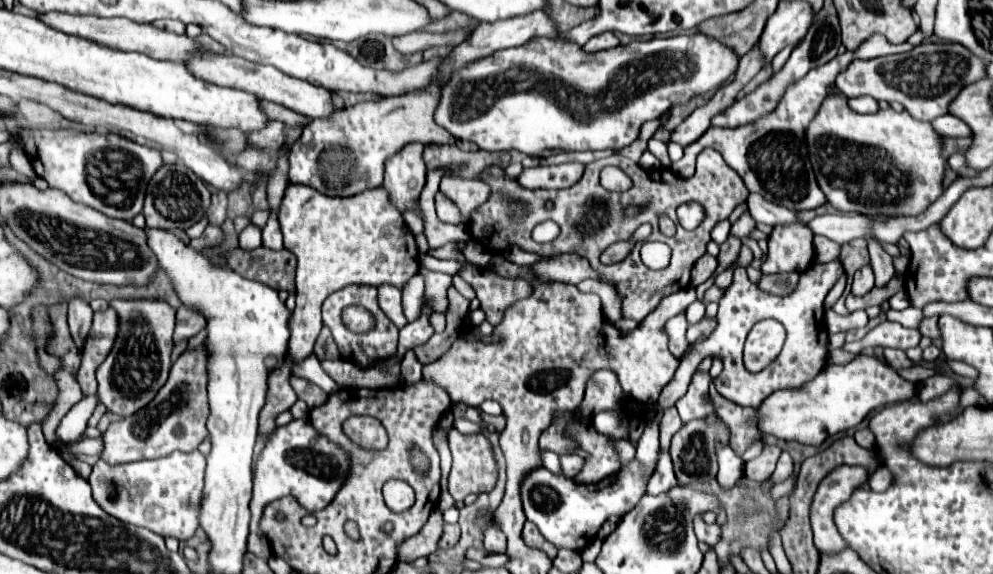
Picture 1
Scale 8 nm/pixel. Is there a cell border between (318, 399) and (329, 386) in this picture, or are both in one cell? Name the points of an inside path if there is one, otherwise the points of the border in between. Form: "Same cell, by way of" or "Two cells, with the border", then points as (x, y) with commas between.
Two cells, with the border (293, 373), (295, 373), (296, 376), (304, 378), (310, 381), (311, 383), (314, 383), (316, 386), (319, 386), (327, 395), (329, 395)

